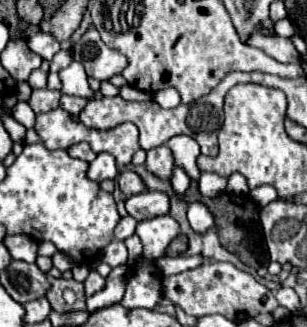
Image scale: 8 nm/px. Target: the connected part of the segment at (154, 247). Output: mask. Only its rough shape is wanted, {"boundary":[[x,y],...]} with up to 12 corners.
{"boundary":[[169,214],[139,222],[145,260],[165,254],[169,242],[179,234],[179,224]]}

